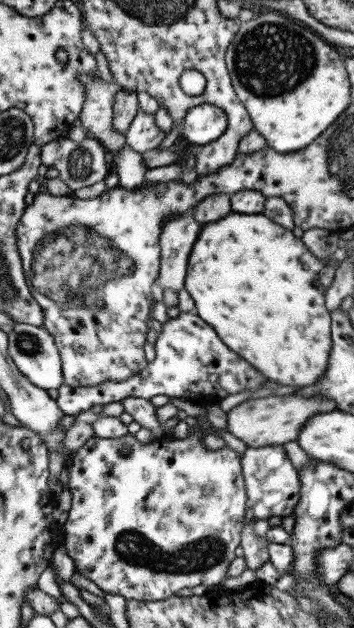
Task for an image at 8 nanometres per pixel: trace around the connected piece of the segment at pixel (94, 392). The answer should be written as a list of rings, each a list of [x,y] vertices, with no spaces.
[[[193,311],[180,312],[177,317],[168,318],[167,322],[162,324],[154,350],[153,361],[146,363],[145,369],[135,377],[119,382],[106,381],[91,387],[72,388],[63,384],[57,389],[57,407],[63,415],[75,418],[79,413],[97,405],[104,406],[127,397],[149,401],[157,395],[194,400],[211,406],[232,394],[261,389],[266,381],[253,366],[249,366],[243,358],[229,350],[219,340],[215,331]]]

